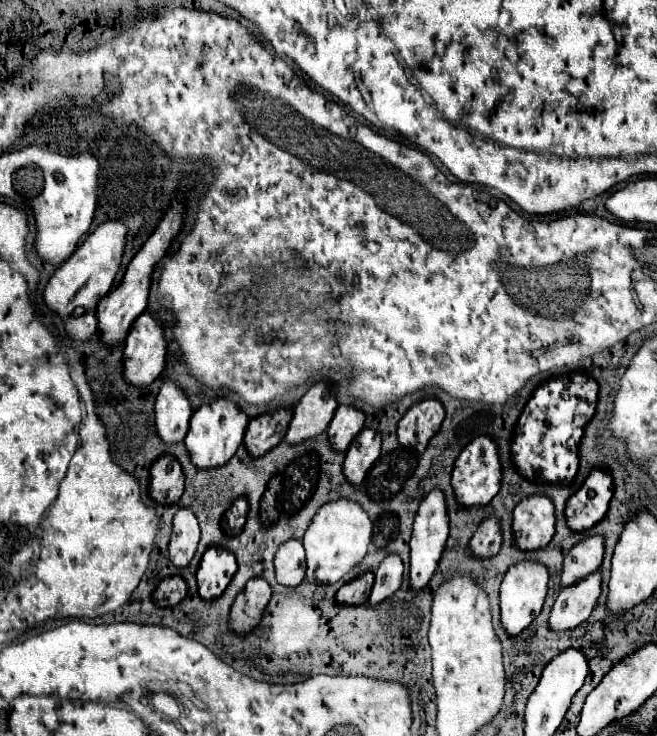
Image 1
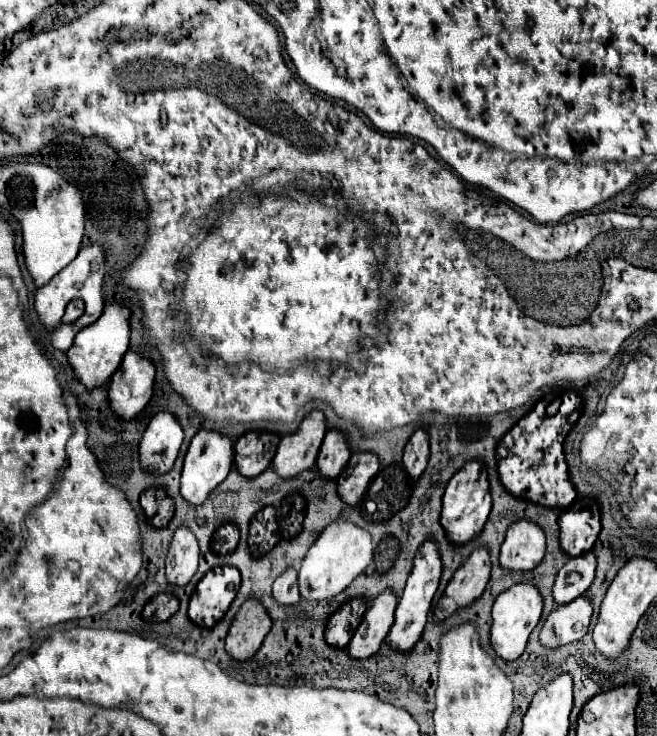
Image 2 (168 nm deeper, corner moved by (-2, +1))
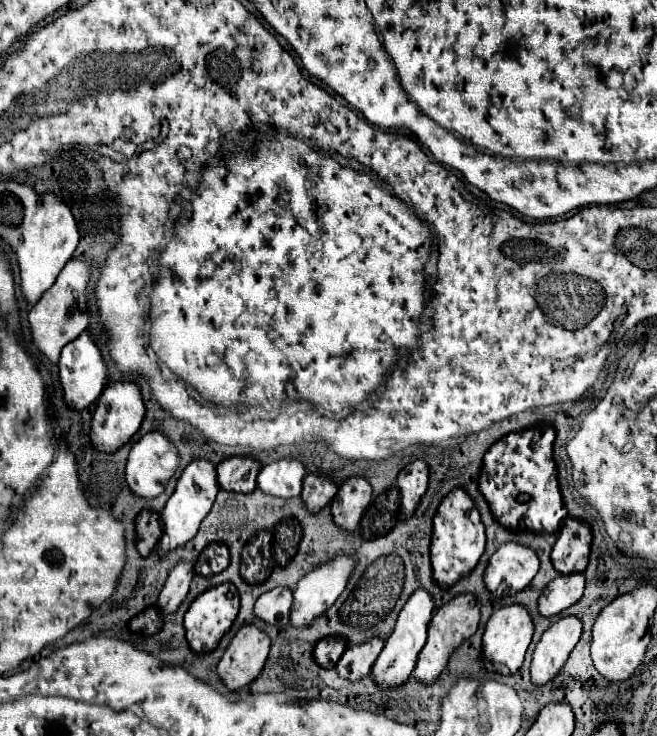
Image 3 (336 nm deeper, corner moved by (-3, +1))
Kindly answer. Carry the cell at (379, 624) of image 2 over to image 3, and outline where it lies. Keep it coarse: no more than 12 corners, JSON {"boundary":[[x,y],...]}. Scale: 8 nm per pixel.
{"boundary":[[382,639],[346,649],[336,665],[350,681],[372,671]]}

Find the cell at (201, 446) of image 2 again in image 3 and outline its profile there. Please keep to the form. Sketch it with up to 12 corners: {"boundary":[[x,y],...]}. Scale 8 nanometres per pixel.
{"boundary":[[196,459],[160,513],[160,557],[196,537],[218,495],[216,467]]}

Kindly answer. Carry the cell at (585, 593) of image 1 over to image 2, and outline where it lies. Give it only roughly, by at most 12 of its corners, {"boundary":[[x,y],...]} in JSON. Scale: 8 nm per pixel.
{"boundary":[[587,595],[549,613],[541,643],[579,641],[593,615]]}

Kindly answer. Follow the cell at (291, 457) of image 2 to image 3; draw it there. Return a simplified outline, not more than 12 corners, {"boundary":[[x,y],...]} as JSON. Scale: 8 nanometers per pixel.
{"boundary":[[298,459],[264,465],[256,485],[266,495],[300,495],[306,471]]}

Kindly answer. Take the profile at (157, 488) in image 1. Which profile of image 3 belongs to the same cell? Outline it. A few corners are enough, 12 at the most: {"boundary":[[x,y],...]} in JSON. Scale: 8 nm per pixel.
{"boundary":[[142,511],[136,519],[136,549],[148,557],[160,541],[160,515]]}

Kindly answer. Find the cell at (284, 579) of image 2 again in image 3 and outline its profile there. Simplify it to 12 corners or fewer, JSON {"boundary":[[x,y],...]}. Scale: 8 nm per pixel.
{"boundary":[[292,591],[264,593],[254,615],[270,625],[288,625]]}

